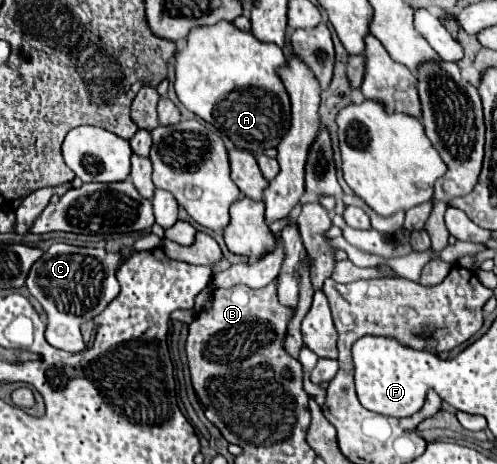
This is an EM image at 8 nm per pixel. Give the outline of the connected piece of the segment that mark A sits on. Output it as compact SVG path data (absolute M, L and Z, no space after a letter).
M216 22L212 26L192 28L186 36L186 48L178 50L174 58L176 96L190 112L216 126L238 148L252 154L262 154L266 146L278 146L282 134L290 126L290 98L282 80L276 74L276 68L284 66L286 62L282 48L270 42L260 42L252 32L242 32L232 22Z

